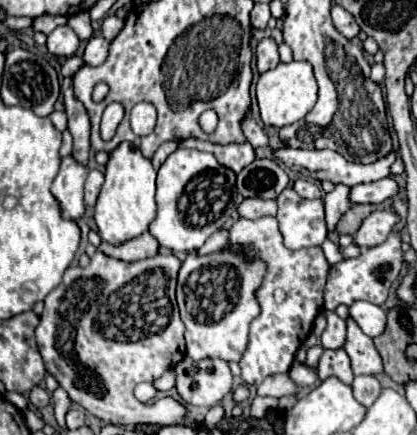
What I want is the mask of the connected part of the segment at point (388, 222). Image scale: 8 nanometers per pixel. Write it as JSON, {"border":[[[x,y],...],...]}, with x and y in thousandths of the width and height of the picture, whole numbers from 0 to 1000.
{"border":[[[904,483],[890,497],[880,497],[866,515],[866,524],[851,533],[851,561],[861,570],[885,570],[904,566],[933,543],[933,533],[952,515],[952,492],[942,483]]]}

